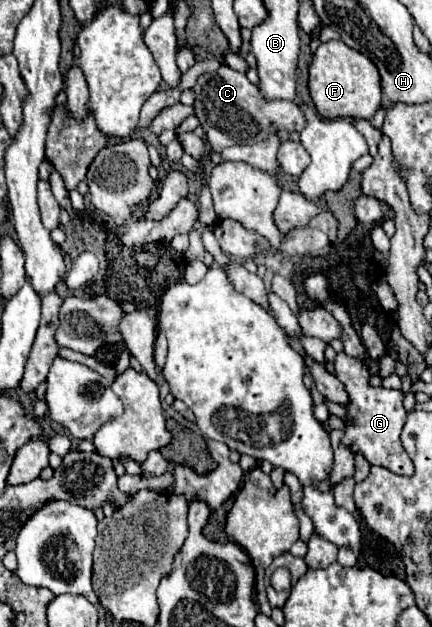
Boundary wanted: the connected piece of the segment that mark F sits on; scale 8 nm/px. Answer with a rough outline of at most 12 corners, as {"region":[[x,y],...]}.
{"region":[[342,40],[318,46],[308,90],[322,118],[370,120],[374,64]]}

